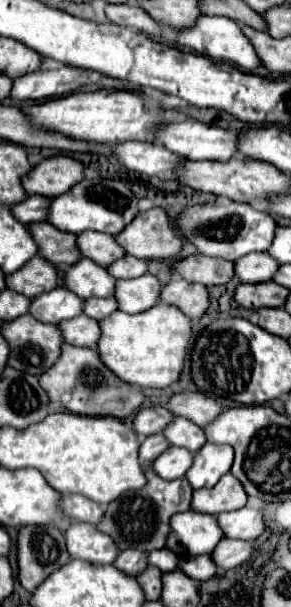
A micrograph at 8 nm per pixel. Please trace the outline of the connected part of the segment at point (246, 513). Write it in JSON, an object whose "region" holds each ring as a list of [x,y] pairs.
{"region":[[[250,506],[232,512],[222,512],[216,516],[216,520],[226,538],[238,538],[238,540],[256,540],[266,526],[262,512]]]}

